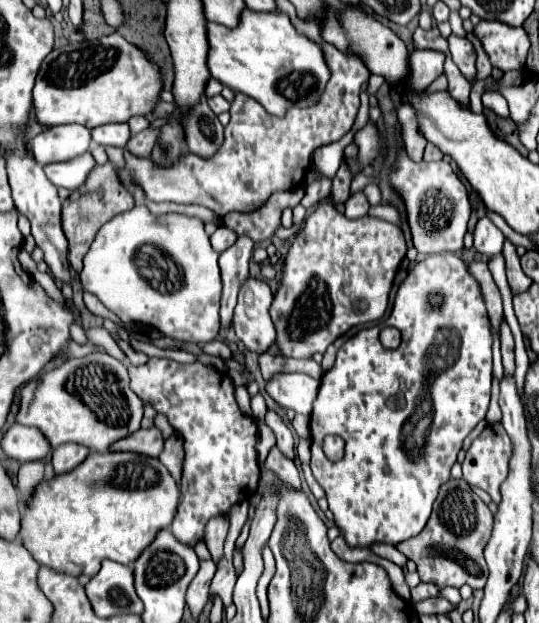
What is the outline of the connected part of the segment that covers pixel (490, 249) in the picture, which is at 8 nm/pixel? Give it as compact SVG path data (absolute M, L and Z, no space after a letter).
M483 217L483 219L479 219L479 223L473 231L473 239L475 239L475 249L479 253L493 257L493 255L501 253L505 235L495 227L495 223L489 217Z

